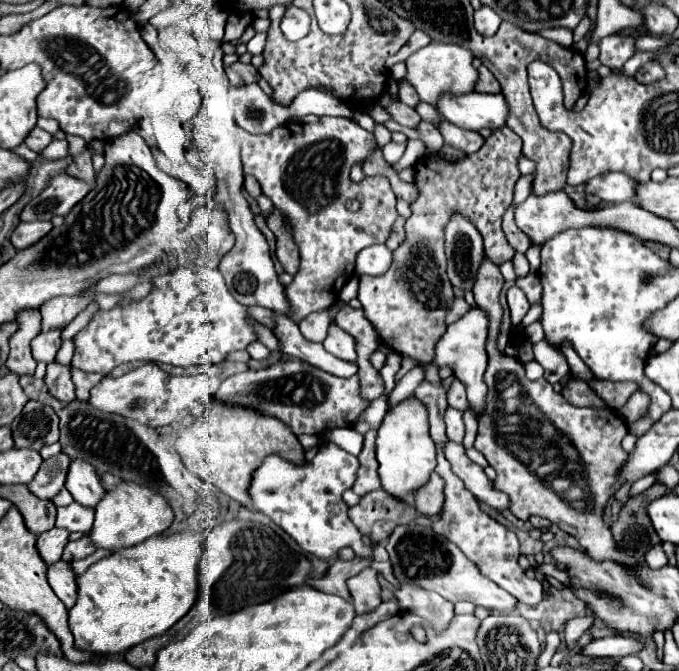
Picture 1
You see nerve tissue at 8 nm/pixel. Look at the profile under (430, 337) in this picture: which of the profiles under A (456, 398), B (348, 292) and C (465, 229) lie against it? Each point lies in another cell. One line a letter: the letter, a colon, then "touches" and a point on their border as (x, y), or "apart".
A: apart
B: touches (357, 286)
C: touches (445, 242)

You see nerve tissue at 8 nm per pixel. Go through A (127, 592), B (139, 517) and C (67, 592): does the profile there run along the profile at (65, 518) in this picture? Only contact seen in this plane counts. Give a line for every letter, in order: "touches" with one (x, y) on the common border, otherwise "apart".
A: apart
B: touches (93, 521)
C: apart

